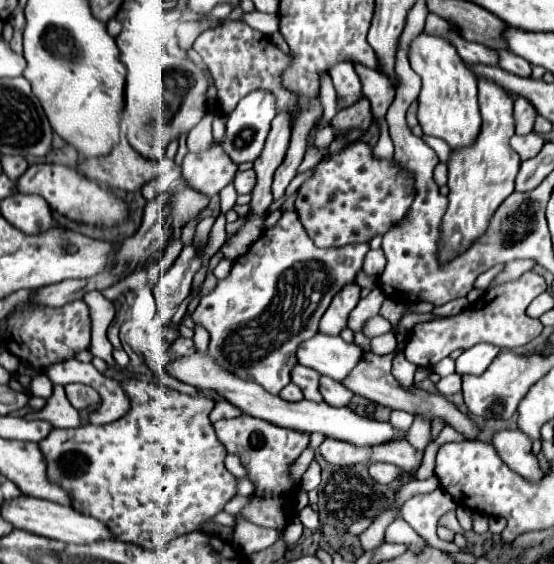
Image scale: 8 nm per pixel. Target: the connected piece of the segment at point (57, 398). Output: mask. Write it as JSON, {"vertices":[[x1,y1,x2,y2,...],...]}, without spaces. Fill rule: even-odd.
{"vertices":[[59,384,53,388,53,396,47,400,47,406,39,412,25,414,25,418,27,420,47,420,55,428,75,428,75,426,79,426,79,412,71,406,63,386,59,386]]}

